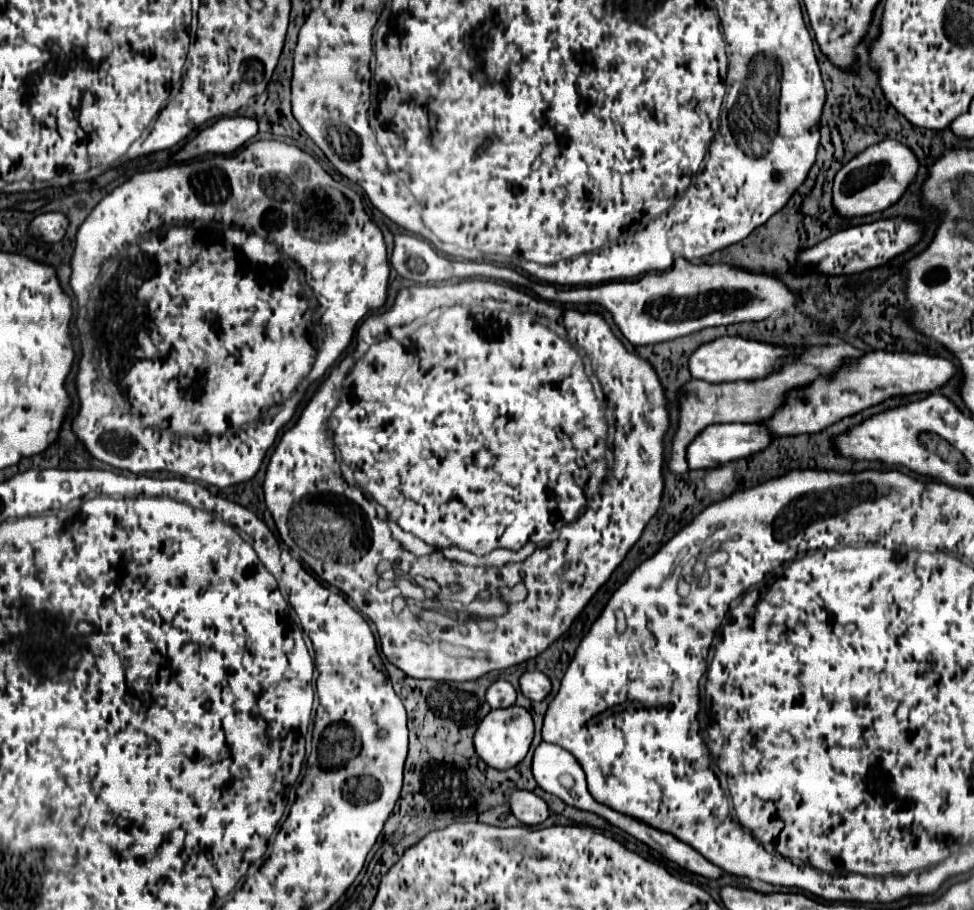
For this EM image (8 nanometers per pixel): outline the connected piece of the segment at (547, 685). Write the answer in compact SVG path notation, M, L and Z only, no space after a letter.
M535 670L535 672L523 672L521 678L519 678L519 686L521 686L521 692L529 698L529 700L543 700L549 692L551 692L551 682L549 678Z

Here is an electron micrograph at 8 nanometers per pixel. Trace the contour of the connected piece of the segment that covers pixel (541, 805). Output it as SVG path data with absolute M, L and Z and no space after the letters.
M515 790L509 798L509 808L513 816L525 826L537 826L549 816L545 800L529 790Z

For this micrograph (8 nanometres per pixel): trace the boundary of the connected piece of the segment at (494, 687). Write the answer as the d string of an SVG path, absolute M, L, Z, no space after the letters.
M497 680L487 688L485 698L487 698L491 708L507 708L507 706L515 704L517 692L507 680Z

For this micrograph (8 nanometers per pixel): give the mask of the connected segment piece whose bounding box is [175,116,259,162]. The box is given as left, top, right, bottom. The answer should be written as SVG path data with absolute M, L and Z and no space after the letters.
M227 116L219 118L215 124L203 128L191 142L187 142L177 154L177 162L187 162L205 152L229 154L241 148L259 132L259 124L253 118L245 116Z

